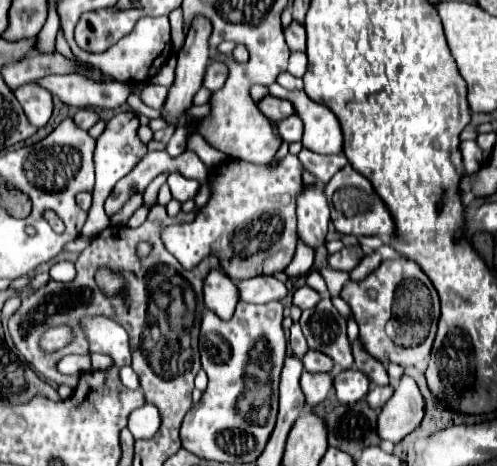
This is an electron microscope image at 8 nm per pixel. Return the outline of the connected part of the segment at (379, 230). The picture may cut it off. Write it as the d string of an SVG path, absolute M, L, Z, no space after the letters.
M346 165L342 171L338 171L328 185L324 187L324 195L328 199L328 207L332 211L332 223L334 227L344 235L376 235L376 237L392 237L394 235L394 221L382 203L382 199L372 189L370 181L358 171L354 171L350 165Z

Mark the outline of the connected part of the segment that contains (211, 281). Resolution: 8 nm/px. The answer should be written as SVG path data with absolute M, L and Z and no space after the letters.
M212 269L204 281L204 303L224 321L234 315L238 303L238 289L220 269Z

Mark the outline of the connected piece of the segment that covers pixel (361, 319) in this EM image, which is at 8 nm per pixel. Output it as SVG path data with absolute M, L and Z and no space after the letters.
M392 259L392 261L382 261L376 271L372 271L366 279L362 281L348 281L346 287L340 291L340 297L350 305L354 319L360 327L360 343L364 349L382 361L382 341L384 341L384 323L388 321L388 311L392 309L392 295L396 289L396 283L400 279L424 279L426 275L414 261L410 259Z

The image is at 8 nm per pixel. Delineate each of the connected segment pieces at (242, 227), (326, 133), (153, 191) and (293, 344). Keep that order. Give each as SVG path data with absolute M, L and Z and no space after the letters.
M288 153L274 165L252 165L242 159L224 159L212 169L210 199L196 211L192 223L170 225L162 231L166 249L184 269L196 267L204 257L216 255L232 281L284 271L296 251L296 199L302 187L302 163Z
M278 83L268 87L268 93L274 97L284 97L292 103L294 113L304 123L302 145L310 151L330 155L342 153L342 131L336 115L316 101L312 101L304 91L286 91Z
M163 173L150 183L143 194L143 203L147 207L153 207L156 203L158 191L162 185L167 182L168 174Z
M294 323L292 327L290 327L290 349L292 349L292 355L296 355L298 359L302 359L304 355L306 355L306 351L308 351L308 345L306 345L306 339L304 339L304 335L302 335L302 331L300 331L300 325L298 323Z

